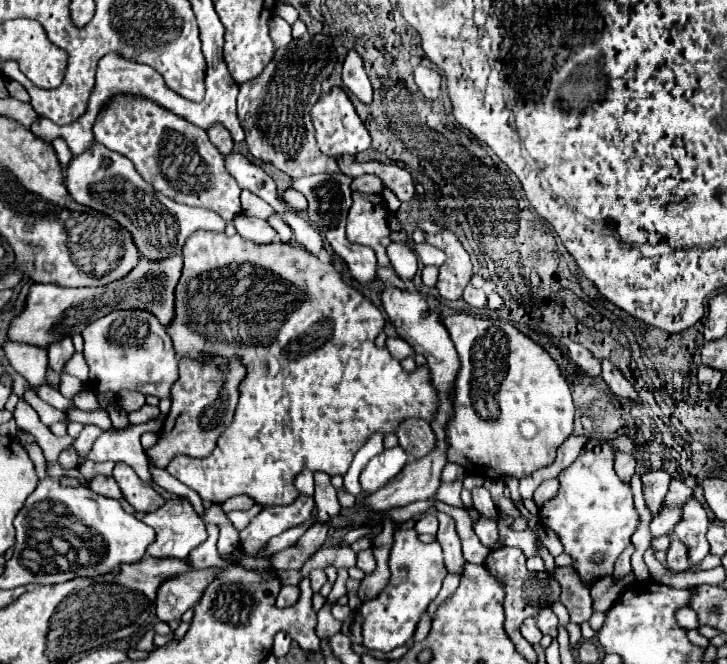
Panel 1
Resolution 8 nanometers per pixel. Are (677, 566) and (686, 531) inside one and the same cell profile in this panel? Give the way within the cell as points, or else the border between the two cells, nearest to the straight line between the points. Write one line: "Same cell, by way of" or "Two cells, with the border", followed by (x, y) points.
Two cells, with the border (674, 534), (685, 544), (685, 547), (688, 547), (688, 556), (689, 561), (691, 561), (691, 565)

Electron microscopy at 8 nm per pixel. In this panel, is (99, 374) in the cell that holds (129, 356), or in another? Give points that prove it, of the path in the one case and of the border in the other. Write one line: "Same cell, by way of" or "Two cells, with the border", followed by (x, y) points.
Same cell, by way of (124, 367)

